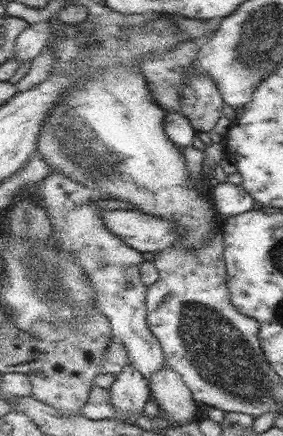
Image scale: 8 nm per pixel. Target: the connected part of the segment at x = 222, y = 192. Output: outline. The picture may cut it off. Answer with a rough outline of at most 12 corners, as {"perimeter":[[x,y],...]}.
{"perimeter":[[215,183],[212,199],[223,220],[254,209],[241,185]]}

